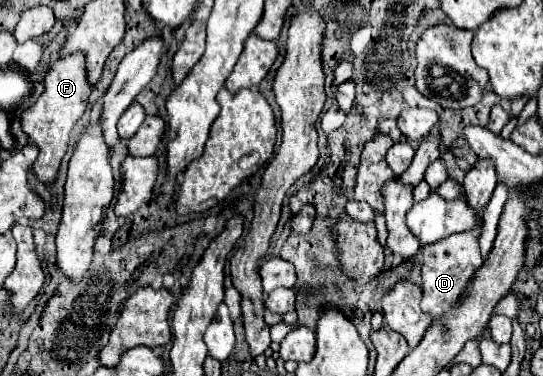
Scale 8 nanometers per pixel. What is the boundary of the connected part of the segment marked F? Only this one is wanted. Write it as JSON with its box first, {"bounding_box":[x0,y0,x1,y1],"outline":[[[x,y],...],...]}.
{"bounding_box":[21,53,93,183],"outline":[[[71,53],[67,57],[59,57],[59,59],[51,61],[43,85],[45,85],[45,89],[43,89],[41,97],[37,99],[37,103],[21,113],[21,127],[23,127],[23,133],[29,139],[33,139],[33,143],[39,147],[39,157],[33,163],[35,175],[41,181],[51,183],[59,171],[59,165],[61,165],[67,149],[69,149],[71,129],[85,113],[87,103],[89,103],[89,95],[93,89],[93,85],[87,81],[85,55]]]}

